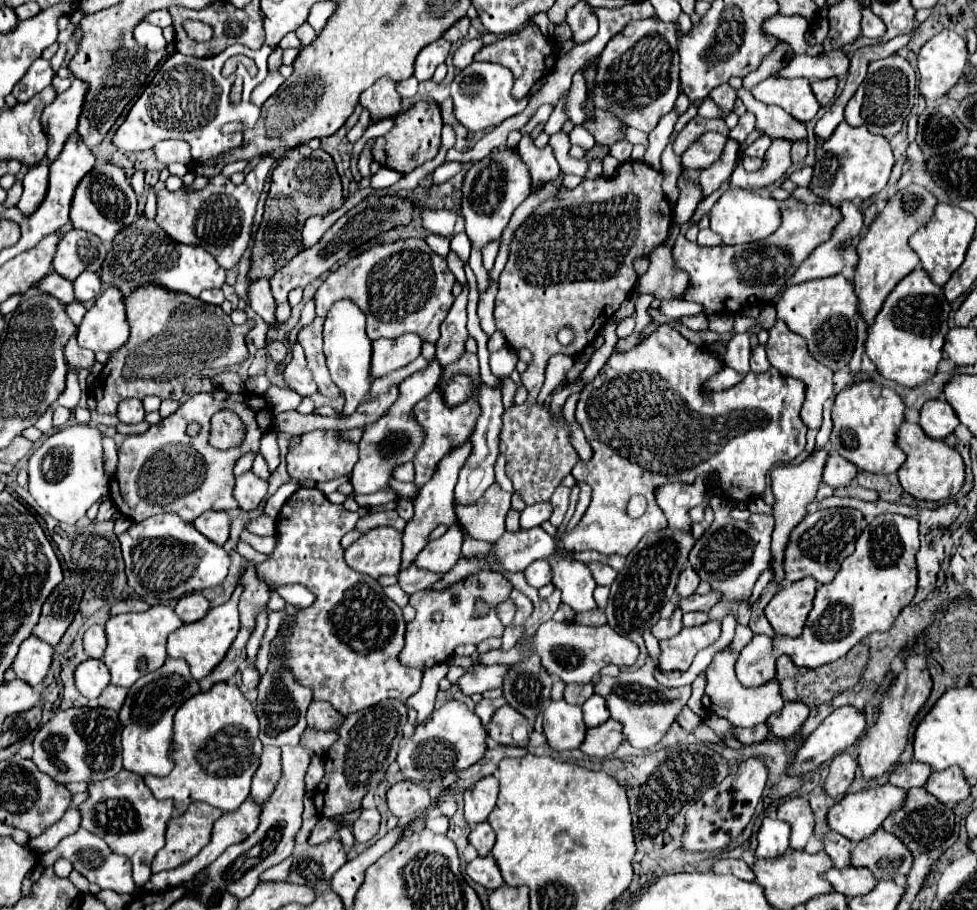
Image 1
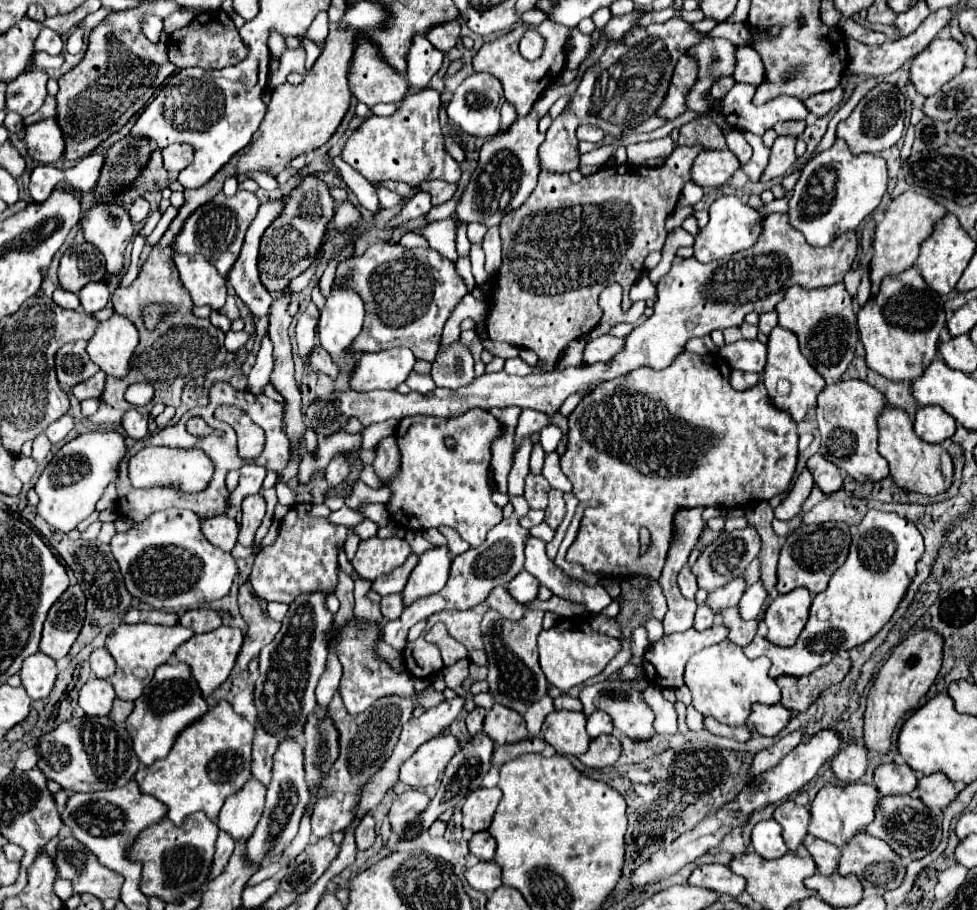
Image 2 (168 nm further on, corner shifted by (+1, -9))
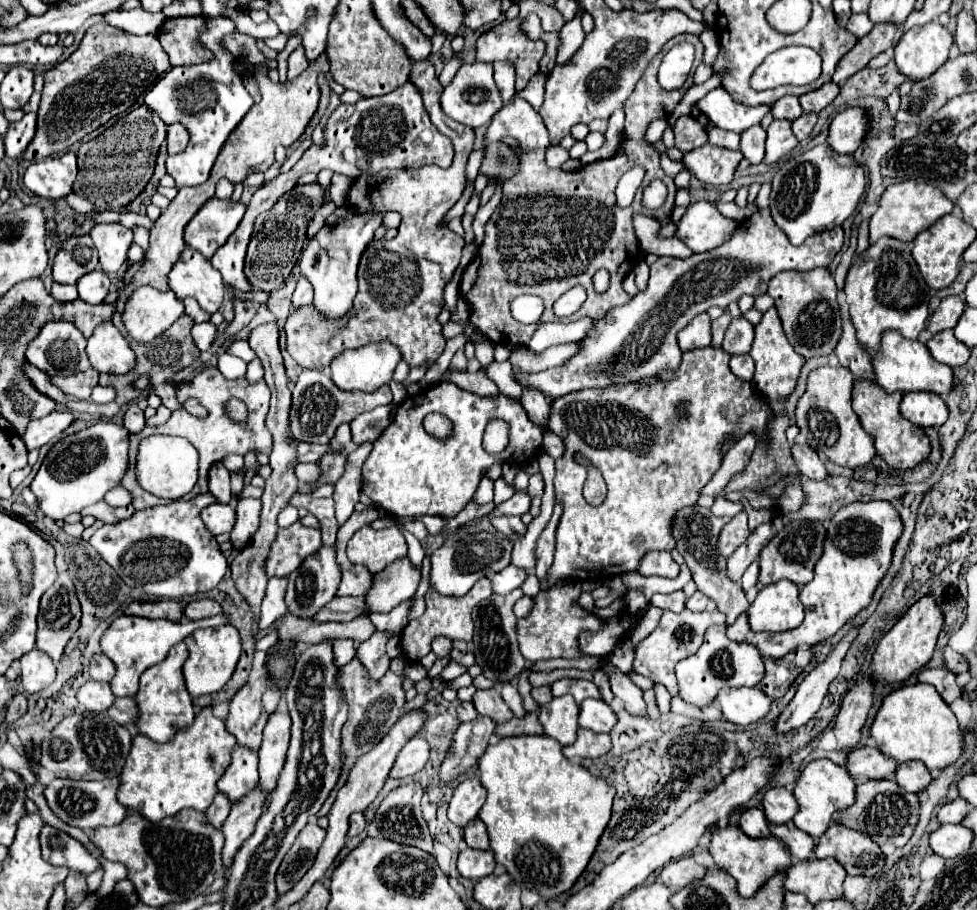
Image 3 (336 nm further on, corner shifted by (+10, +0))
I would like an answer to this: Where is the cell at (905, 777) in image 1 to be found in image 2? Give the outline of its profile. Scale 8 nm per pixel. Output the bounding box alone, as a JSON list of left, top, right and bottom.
[875,762,917,796]

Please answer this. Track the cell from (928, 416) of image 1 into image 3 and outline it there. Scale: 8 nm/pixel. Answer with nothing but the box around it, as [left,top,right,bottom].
[900,393,948,427]

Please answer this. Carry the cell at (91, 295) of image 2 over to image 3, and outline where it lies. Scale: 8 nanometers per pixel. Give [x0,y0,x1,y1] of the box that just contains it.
[78,269,110,305]

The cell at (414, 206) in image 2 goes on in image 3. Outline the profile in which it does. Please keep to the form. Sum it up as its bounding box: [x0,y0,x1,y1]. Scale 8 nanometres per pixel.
[300,215,382,319]

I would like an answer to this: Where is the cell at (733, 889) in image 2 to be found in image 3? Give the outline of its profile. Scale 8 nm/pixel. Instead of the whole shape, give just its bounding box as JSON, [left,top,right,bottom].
[656,857,706,891]

